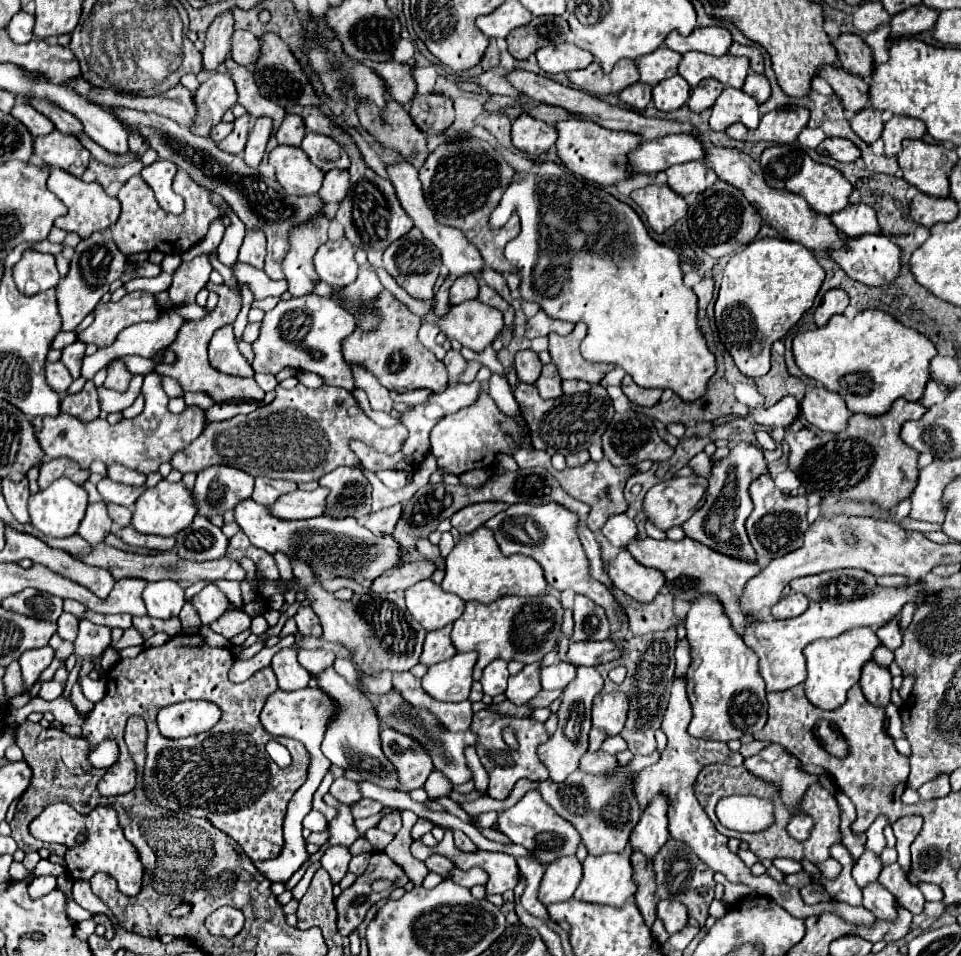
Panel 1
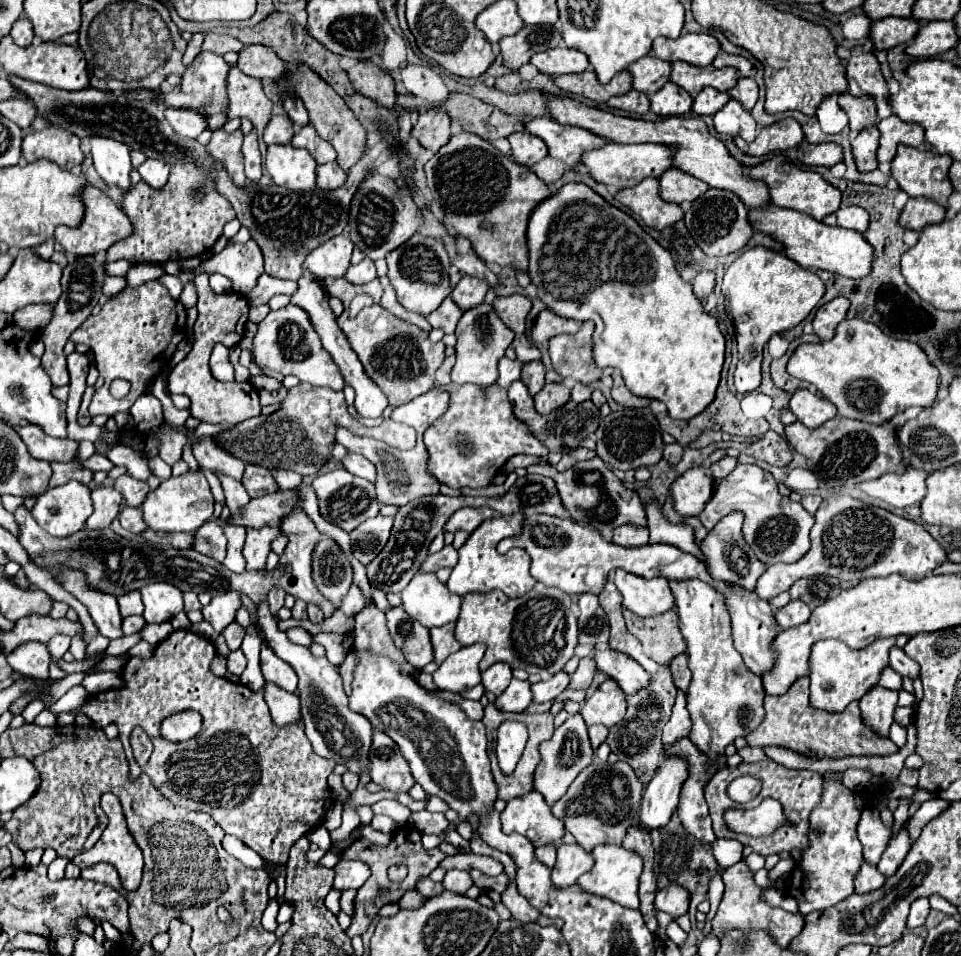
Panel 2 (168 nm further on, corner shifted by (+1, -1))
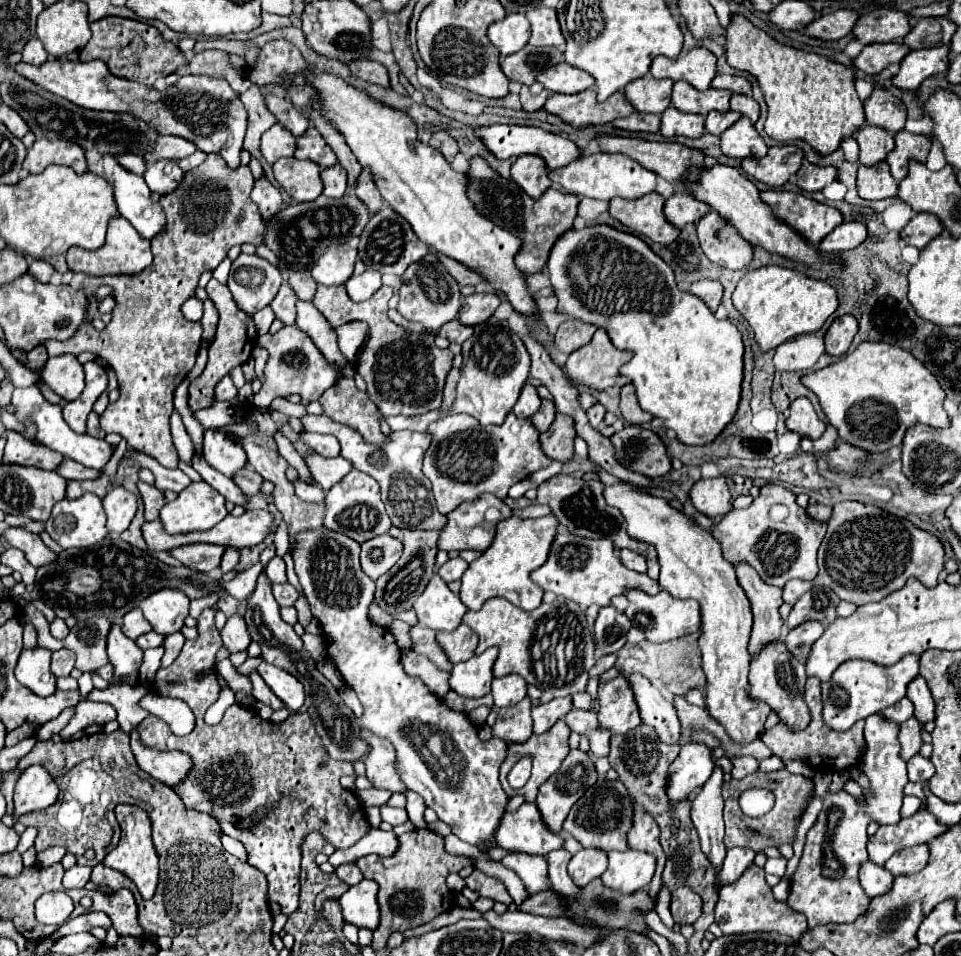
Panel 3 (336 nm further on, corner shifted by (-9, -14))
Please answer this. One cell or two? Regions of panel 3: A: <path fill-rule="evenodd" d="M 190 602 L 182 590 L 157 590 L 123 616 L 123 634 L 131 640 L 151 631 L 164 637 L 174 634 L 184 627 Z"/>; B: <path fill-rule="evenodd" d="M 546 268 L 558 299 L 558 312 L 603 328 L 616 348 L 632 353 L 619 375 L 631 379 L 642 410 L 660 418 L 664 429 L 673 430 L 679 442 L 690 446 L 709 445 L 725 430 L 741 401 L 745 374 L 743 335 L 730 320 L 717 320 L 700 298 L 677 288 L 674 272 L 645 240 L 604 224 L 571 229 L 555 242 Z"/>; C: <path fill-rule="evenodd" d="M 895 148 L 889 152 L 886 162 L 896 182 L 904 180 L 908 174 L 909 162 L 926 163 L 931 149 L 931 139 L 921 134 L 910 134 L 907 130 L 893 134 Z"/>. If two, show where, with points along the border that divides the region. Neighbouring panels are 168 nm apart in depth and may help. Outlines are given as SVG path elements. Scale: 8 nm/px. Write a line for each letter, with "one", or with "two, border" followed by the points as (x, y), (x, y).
A: two, border (139, 607), (142, 616), (153, 630)
B: one
C: one

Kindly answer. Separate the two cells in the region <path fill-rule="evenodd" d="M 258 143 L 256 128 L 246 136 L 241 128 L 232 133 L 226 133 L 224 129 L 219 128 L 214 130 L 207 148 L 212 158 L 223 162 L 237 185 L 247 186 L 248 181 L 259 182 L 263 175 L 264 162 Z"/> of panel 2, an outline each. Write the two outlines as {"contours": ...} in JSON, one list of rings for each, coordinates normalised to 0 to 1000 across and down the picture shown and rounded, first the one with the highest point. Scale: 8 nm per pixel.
{"contours":[[[[228,134],[223,136],[215,153],[221,165],[232,169],[237,181],[240,181],[240,187],[249,195],[257,195],[258,190],[252,160],[254,143],[251,134],[241,139],[235,139],[233,135]]],[[[266,134],[262,135],[253,145],[252,160],[254,163],[255,183],[258,189],[270,190],[274,183],[274,167],[272,164]]]]}

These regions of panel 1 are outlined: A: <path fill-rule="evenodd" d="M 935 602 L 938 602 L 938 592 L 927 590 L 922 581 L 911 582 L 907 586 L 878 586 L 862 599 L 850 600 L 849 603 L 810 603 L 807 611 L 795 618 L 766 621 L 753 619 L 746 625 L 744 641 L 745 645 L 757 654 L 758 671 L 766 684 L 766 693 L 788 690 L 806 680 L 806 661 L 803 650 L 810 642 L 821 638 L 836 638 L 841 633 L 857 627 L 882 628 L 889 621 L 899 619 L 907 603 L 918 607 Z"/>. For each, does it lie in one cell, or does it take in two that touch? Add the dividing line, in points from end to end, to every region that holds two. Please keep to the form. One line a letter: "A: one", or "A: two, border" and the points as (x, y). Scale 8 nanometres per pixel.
A: one

